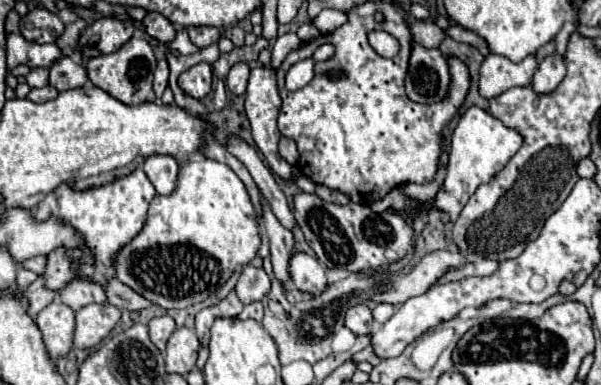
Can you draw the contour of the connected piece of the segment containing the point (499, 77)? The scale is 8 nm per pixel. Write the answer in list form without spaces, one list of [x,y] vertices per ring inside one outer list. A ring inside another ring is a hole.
[[[487,55],[479,69],[479,95],[493,99],[507,89],[529,87],[535,69],[535,55],[523,59],[521,63],[513,63],[503,55]]]

